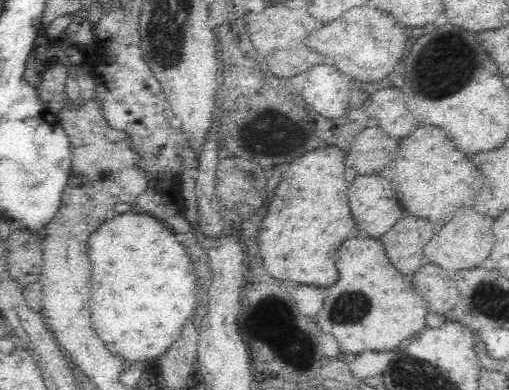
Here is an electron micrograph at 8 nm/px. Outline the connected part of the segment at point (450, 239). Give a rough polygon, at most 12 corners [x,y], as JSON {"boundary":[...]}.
{"boundary":[[456,216],[424,248],[444,270],[478,268],[492,252],[486,218]]}

